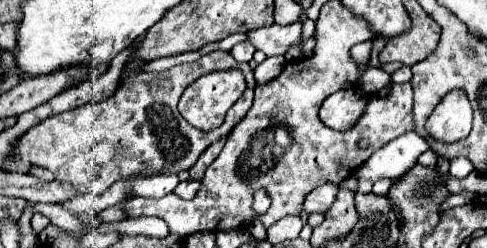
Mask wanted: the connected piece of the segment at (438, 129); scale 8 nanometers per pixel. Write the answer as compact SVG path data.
M457 91L457 99L455 95L447 95L443 103L439 103L427 119L425 128L441 142L459 141L471 131L471 115L469 99L465 99L463 91Z

